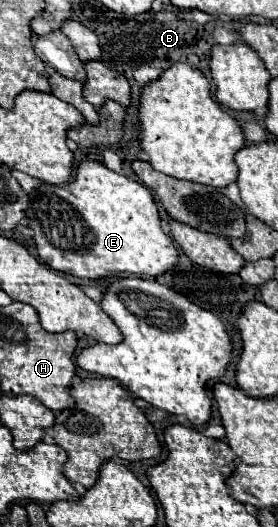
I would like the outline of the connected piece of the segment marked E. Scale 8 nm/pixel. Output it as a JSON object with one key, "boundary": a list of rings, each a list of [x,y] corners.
{"boundary":[[[81,160],[79,166],[77,166],[77,174],[73,180],[67,182],[67,186],[39,186],[33,194],[29,194],[29,208],[27,208],[27,220],[29,220],[29,228],[35,232],[33,240],[35,240],[35,246],[37,246],[37,254],[41,258],[43,264],[51,266],[53,270],[59,270],[59,272],[67,272],[67,274],[73,274],[73,276],[79,276],[79,278],[105,278],[105,276],[119,276],[119,274],[129,274],[129,276],[159,276],[163,272],[167,272],[169,268],[173,268],[177,264],[177,248],[175,248],[175,242],[163,232],[161,228],[161,218],[159,218],[159,212],[157,212],[157,204],[153,200],[153,194],[149,188],[145,188],[141,182],[135,182],[127,176],[121,176],[109,168],[105,168],[101,162],[95,162],[95,160]]]}

